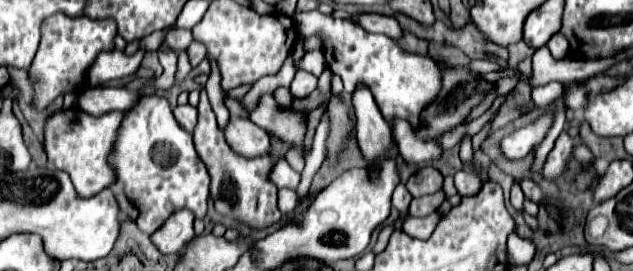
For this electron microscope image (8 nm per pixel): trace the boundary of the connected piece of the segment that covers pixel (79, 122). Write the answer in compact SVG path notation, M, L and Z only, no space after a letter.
M63 110L49 118L45 126L45 152L59 170L65 170L71 176L71 182L81 198L89 198L117 180L117 172L109 164L109 156L123 118L125 112L107 112L105 116L95 118L85 112L71 116L71 110Z

